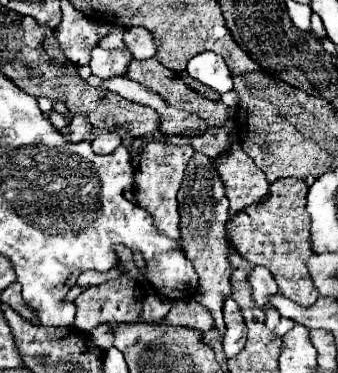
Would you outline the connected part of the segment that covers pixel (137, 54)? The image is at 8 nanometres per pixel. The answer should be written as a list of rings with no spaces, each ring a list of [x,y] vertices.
[[[128,27],[124,31],[124,43],[132,51],[134,59],[150,59],[156,55],[156,43],[148,29],[144,27]]]

